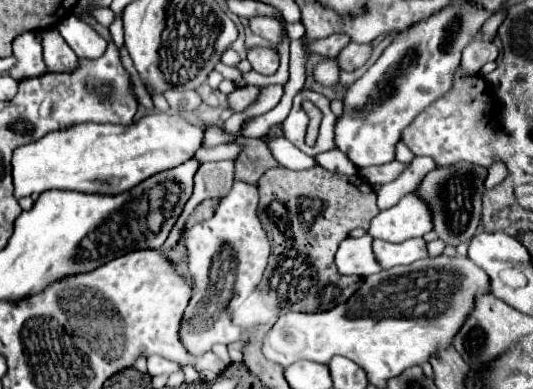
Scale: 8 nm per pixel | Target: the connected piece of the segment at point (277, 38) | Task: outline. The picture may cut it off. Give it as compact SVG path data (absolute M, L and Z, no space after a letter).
M256 16L250 20L250 30L262 38L266 38L272 46L280 46L284 40L284 28L278 20L274 18L264 18L264 16Z

